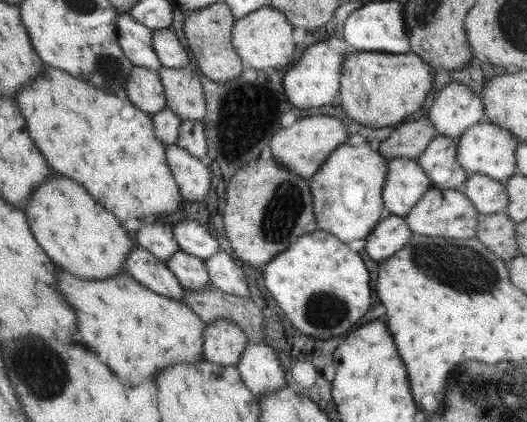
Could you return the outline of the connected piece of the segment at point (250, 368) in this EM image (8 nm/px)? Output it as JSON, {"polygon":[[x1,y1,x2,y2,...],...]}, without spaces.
{"polygon":[[247,340,236,368,244,386,254,396,277,391,289,384,287,369,277,361,273,349,263,341,254,343]]}

